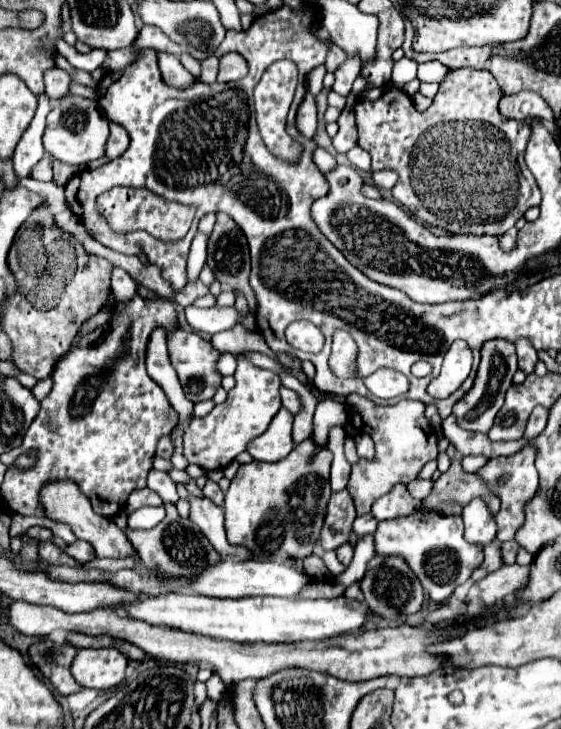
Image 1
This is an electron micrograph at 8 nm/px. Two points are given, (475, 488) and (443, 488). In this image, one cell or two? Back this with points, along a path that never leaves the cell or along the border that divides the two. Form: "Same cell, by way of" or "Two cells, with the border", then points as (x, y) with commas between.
Same cell, by way of (459, 494)

